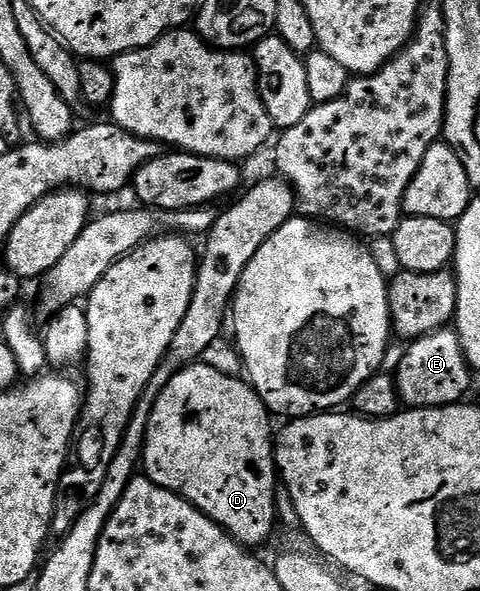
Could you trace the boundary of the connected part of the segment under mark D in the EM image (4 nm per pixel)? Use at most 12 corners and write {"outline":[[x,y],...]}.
{"outline":[[177,371],[143,474],[246,548],[278,525],[275,426],[244,377]]}

